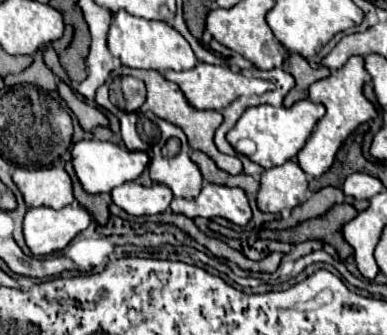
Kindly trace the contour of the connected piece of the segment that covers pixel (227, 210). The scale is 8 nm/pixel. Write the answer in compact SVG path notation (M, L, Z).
M205 184L201 194L193 200L173 198L171 210L185 214L189 218L205 216L205 218L225 218L237 226L245 226L251 220L249 200L243 190L227 188L217 184Z

